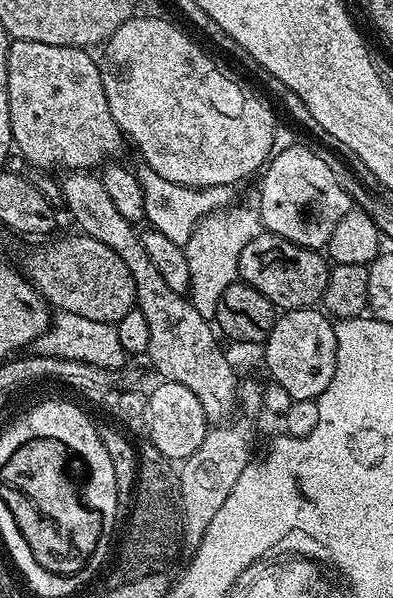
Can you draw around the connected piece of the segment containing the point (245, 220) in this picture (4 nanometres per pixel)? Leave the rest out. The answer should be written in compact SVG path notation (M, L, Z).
M239 202L202 217L195 225L190 240L183 246L187 254L187 266L191 266L187 296L205 320L216 321L219 298L223 298L223 290L227 290L227 286L231 286L238 279L237 267L239 254L243 254L243 246L247 246L247 242L251 242L251 238L255 238L262 230L260 207L253 205L252 208L249 204Z

